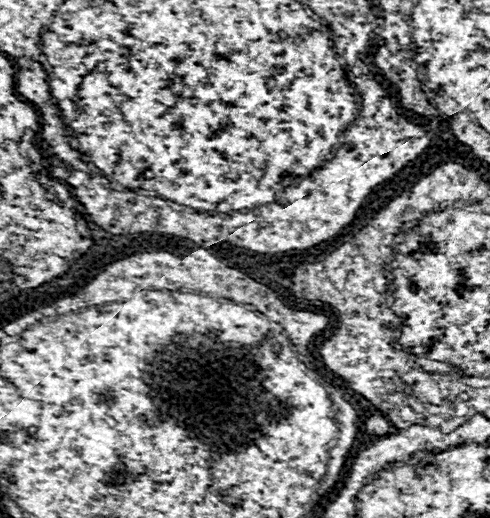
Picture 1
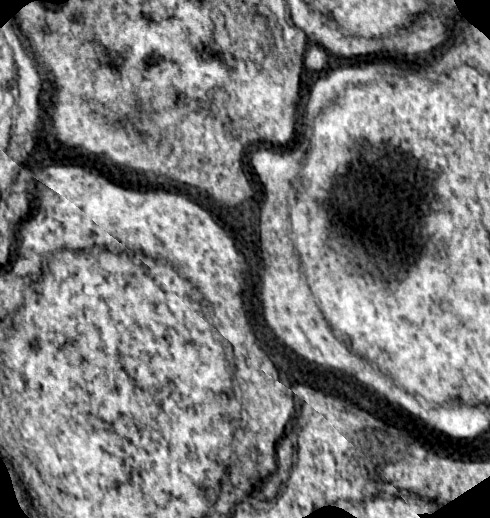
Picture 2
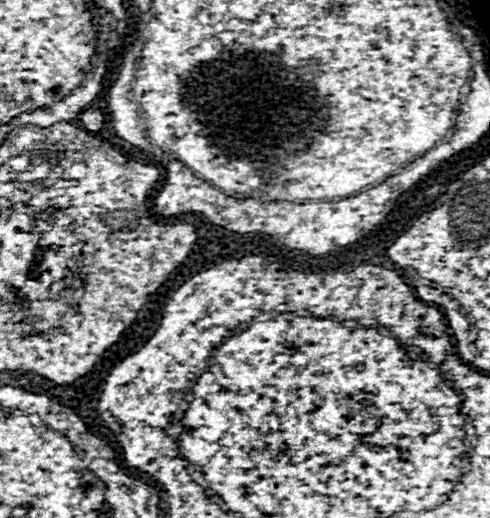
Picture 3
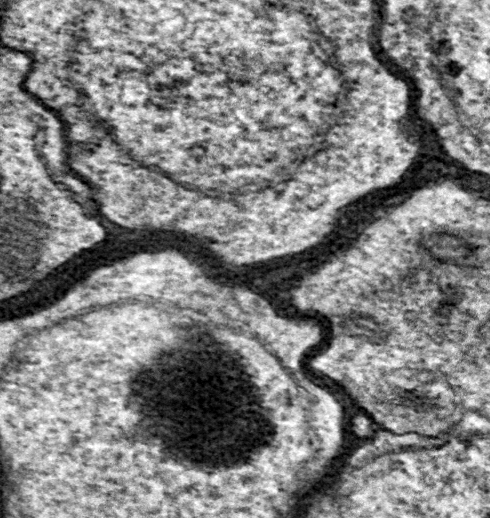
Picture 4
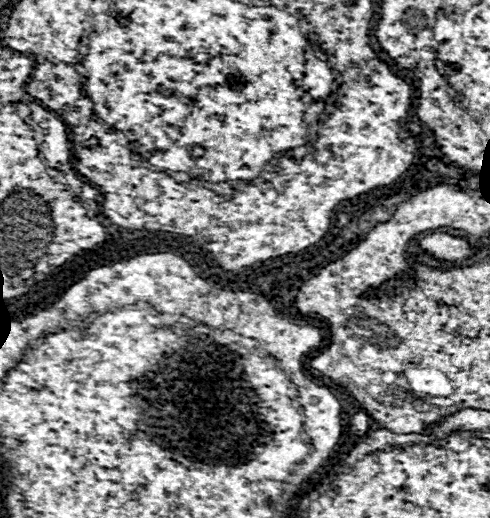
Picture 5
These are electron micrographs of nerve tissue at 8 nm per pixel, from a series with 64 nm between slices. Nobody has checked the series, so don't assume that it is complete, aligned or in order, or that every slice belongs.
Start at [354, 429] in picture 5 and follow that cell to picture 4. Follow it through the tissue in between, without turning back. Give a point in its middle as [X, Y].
[361, 426]

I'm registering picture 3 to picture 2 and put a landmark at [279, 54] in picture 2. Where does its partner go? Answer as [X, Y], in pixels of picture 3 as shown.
[73, 151]

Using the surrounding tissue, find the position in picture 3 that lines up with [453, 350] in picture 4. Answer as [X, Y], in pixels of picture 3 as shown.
[22, 215]

